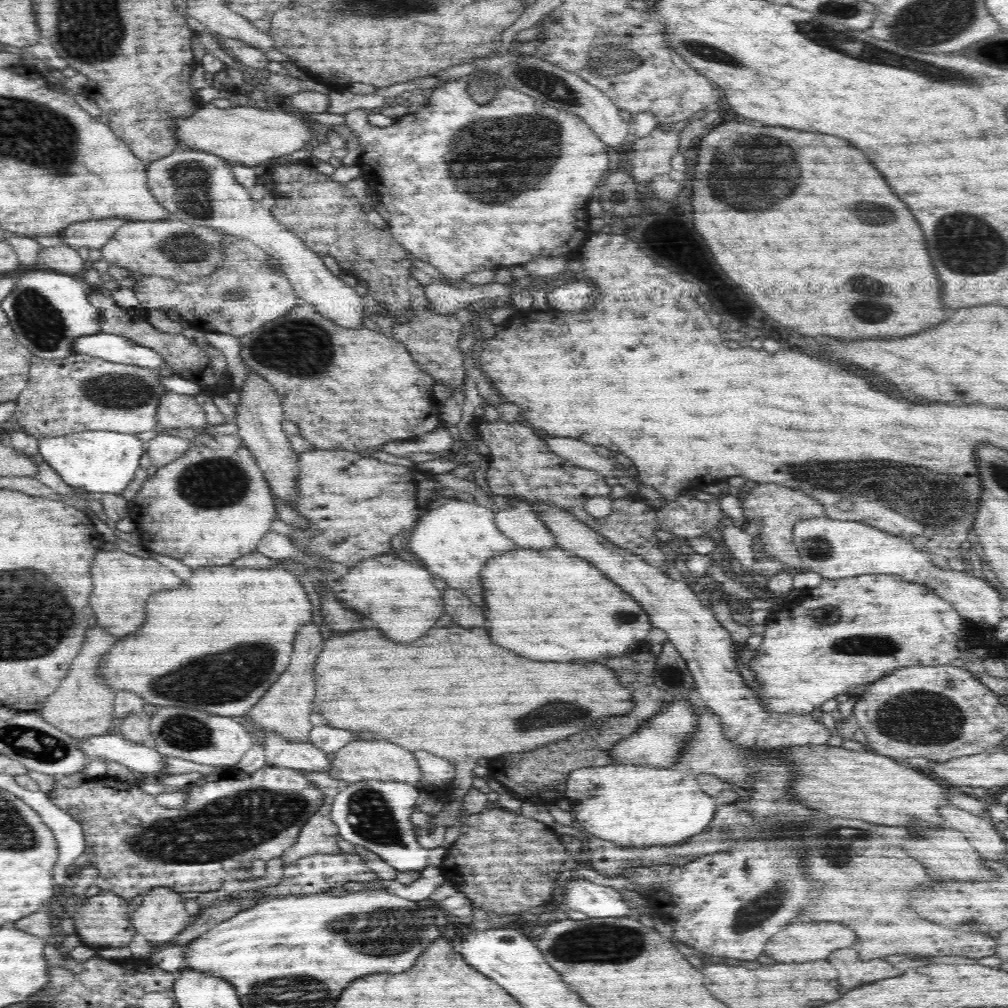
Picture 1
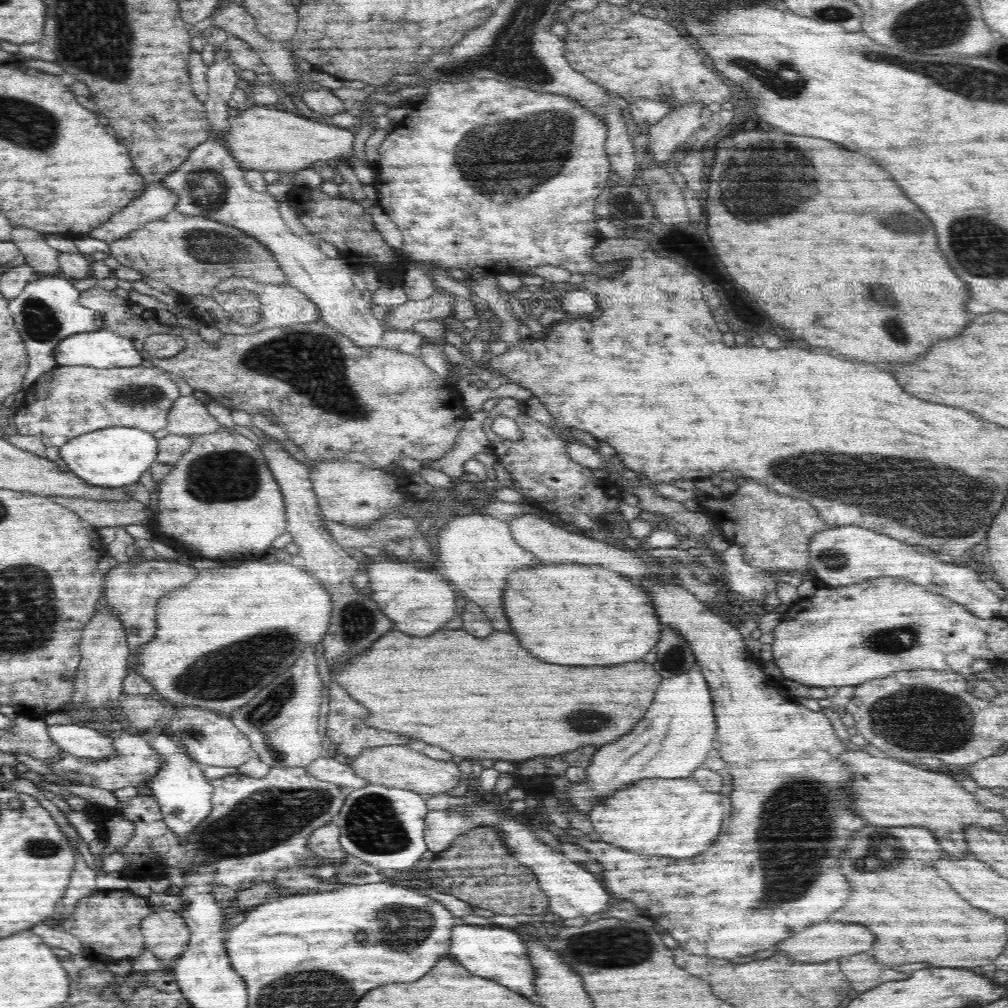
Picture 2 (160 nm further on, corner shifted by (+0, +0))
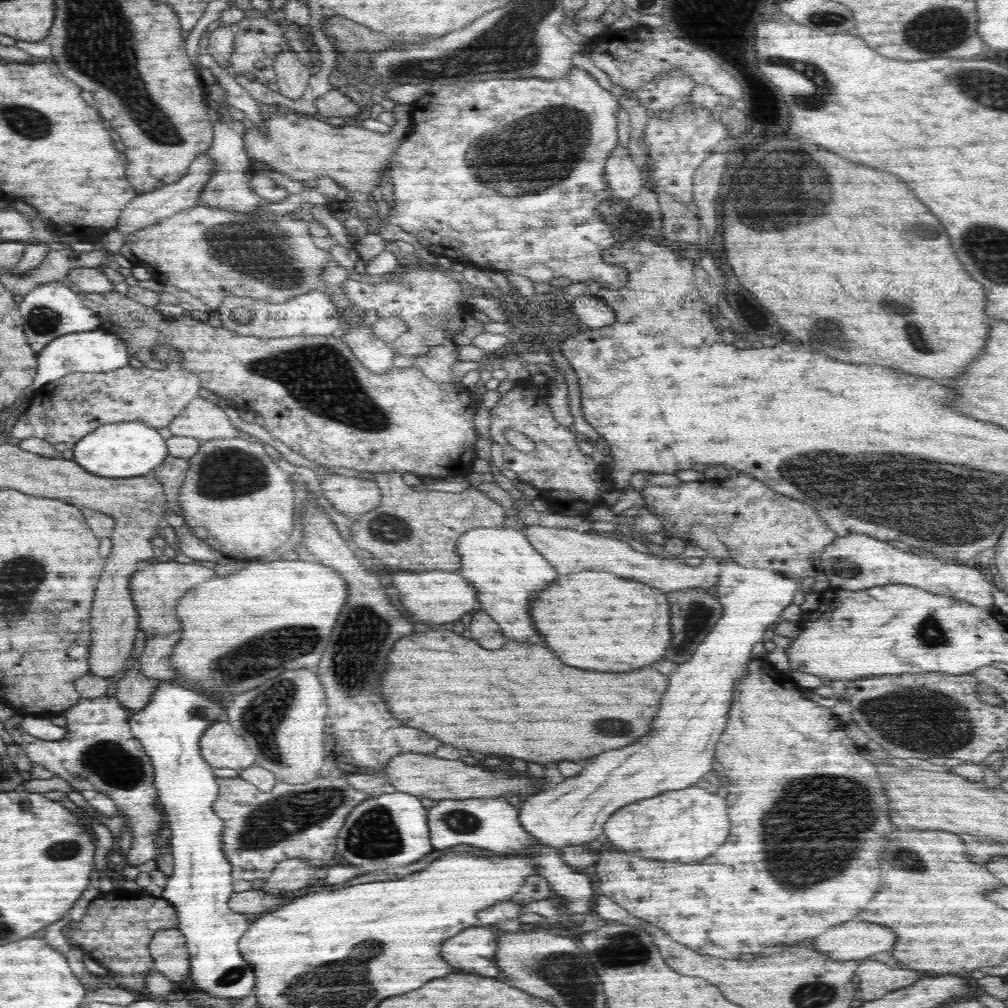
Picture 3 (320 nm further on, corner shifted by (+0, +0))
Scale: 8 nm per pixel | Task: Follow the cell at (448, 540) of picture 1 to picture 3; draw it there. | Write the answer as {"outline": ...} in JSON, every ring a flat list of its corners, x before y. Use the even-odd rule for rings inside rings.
{"outline":[[511,526,472,528,458,538,456,549,461,557,458,572,476,589,482,610,500,625,504,636,514,642,544,644,530,617,530,602,536,592,558,580,558,572,535,550,524,532]]}

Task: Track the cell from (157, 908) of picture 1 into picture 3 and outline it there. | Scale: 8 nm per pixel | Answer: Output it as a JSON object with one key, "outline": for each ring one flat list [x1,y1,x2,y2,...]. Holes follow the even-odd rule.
{"outline":[[178,927,156,932,148,947,158,972,176,985,192,980,186,937]]}

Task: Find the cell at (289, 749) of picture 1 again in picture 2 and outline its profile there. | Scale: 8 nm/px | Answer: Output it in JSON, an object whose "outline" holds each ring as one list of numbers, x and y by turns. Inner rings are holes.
{"outline":[[322,756,307,768,308,772,323,782,332,782,340,787,345,787,349,793,364,788,369,783,353,772,348,764,340,764,334,758,326,759]]}

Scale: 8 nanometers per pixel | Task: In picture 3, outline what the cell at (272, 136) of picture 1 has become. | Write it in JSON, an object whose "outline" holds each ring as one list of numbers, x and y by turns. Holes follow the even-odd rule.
{"outline":[[395,106,391,111,396,123,389,132,374,132,360,126,335,127,316,118,304,118,298,113,276,113,264,120,266,132,259,128,245,129,243,137,245,150,253,160,259,160,277,171,306,185,327,176,344,190,370,194,380,186,382,172,388,171,390,156,404,144,410,134,411,120,408,110]]}

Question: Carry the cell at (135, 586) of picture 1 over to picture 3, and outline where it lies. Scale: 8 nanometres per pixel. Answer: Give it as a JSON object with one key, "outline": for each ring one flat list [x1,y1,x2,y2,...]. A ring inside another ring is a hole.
{"outline":[[156,562,149,564,141,571,134,572,130,578,130,591,138,613,138,628,142,629,146,636,166,636,180,631,180,619,176,617,176,604,188,591,200,582,212,580,216,576,214,570,199,563]]}

